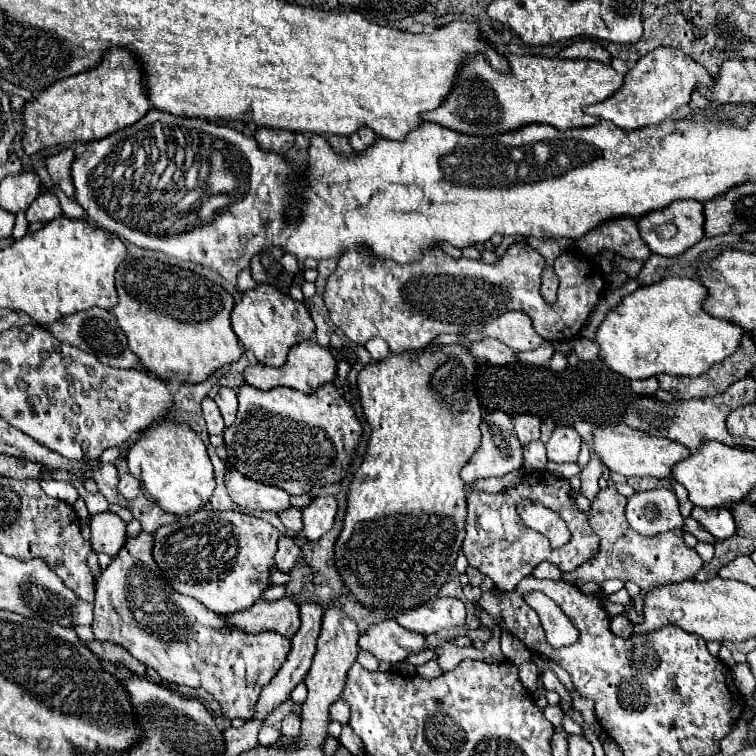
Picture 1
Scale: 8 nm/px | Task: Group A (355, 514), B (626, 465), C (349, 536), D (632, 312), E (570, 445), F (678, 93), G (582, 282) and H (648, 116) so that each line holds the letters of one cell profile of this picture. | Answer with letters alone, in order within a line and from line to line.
A C
B
D
E
F H
G

